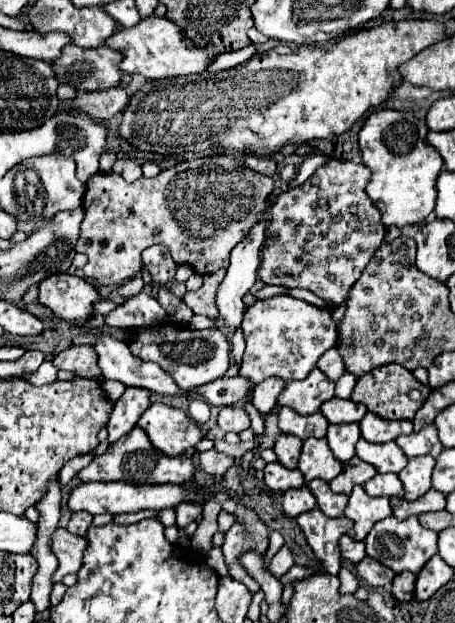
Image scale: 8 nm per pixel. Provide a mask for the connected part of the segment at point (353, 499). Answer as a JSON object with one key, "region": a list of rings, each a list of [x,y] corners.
{"region":[[[360,485],[354,487],[344,515],[354,521],[354,527],[346,533],[356,541],[364,541],[376,521],[392,515],[388,497],[370,497]]]}

